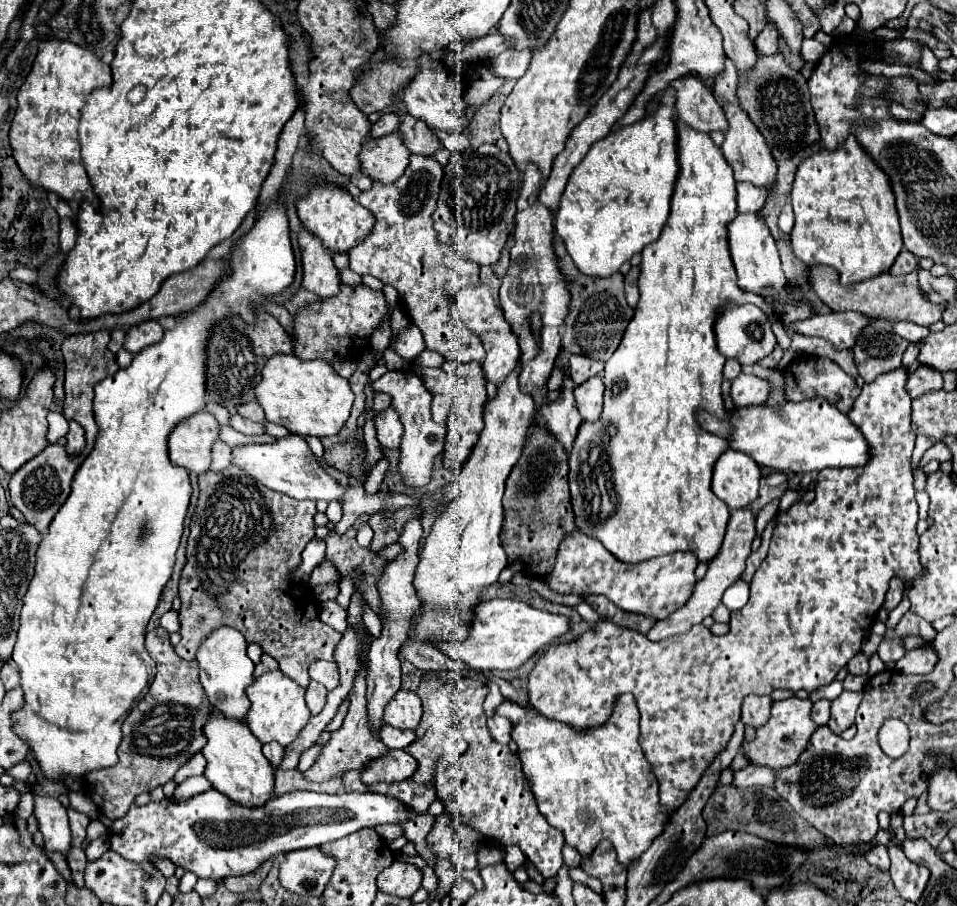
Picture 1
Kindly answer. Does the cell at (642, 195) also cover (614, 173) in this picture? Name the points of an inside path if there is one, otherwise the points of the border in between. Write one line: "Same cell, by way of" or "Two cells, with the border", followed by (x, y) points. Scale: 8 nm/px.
Same cell, by way of (632, 178)

